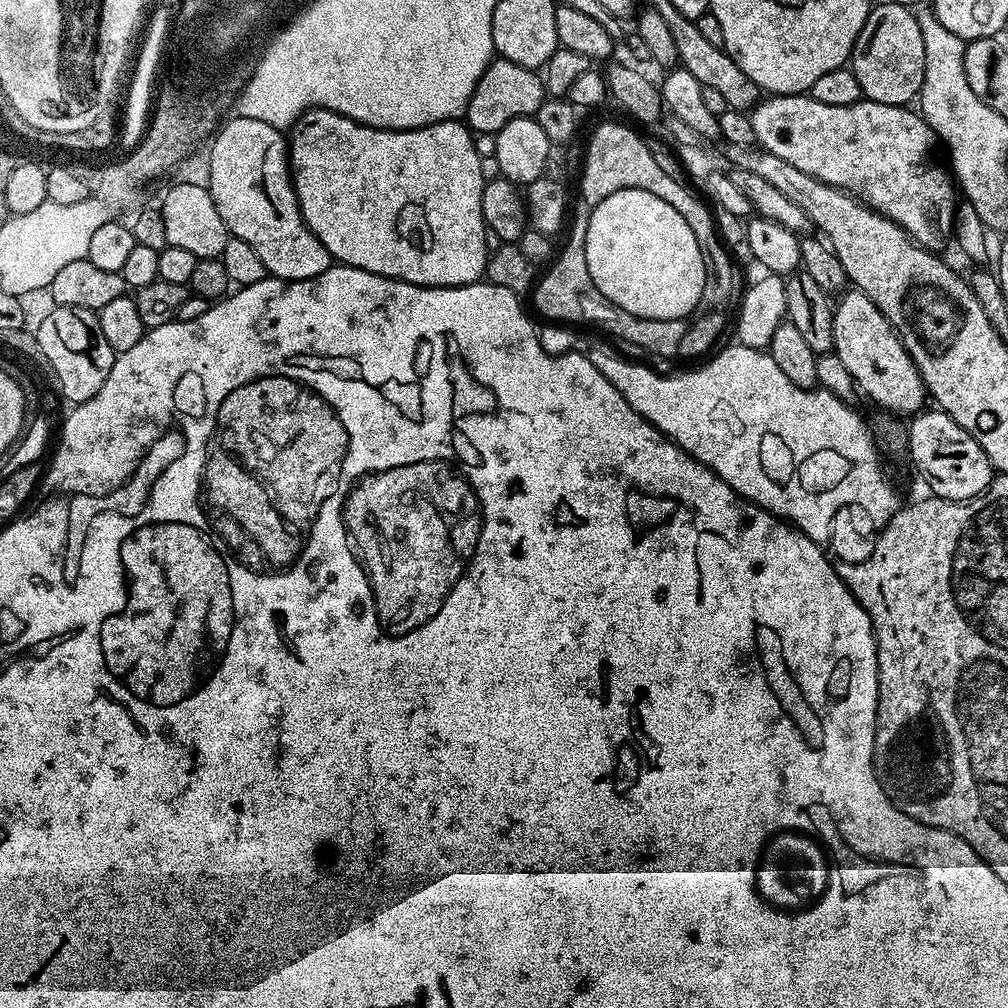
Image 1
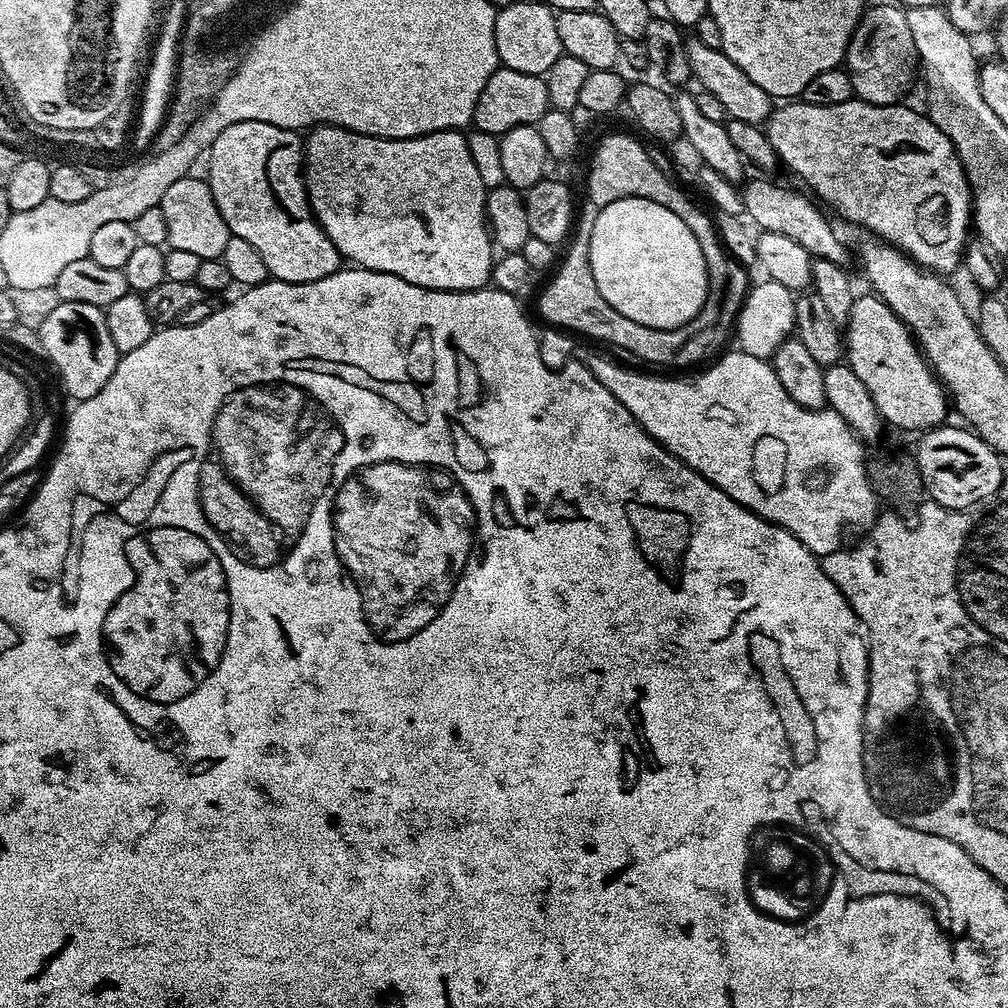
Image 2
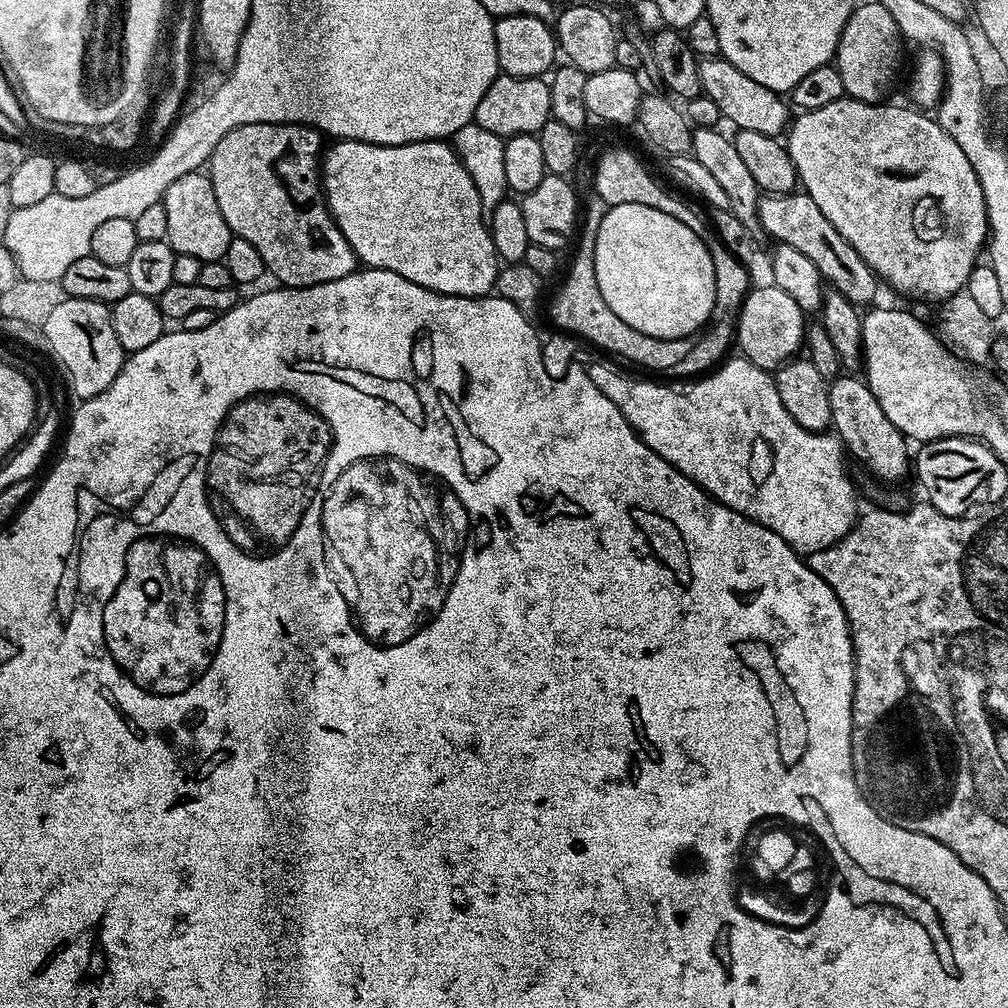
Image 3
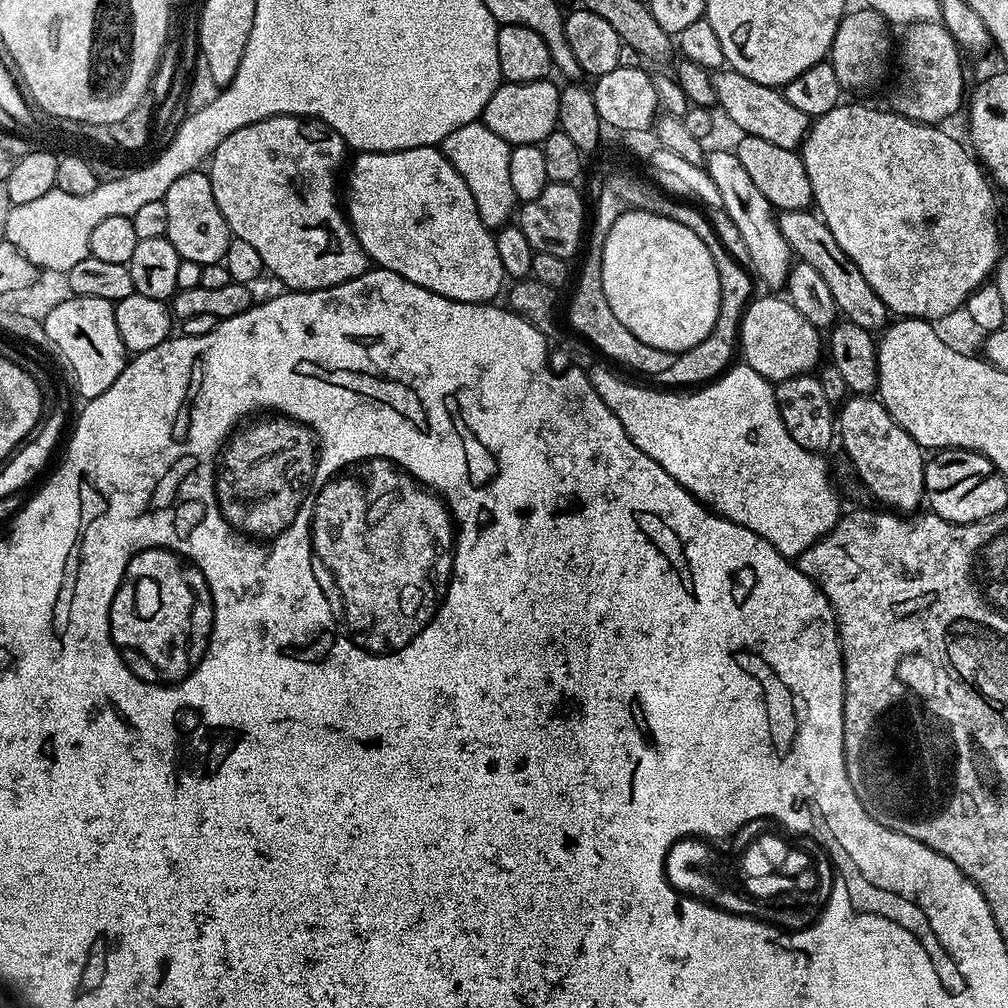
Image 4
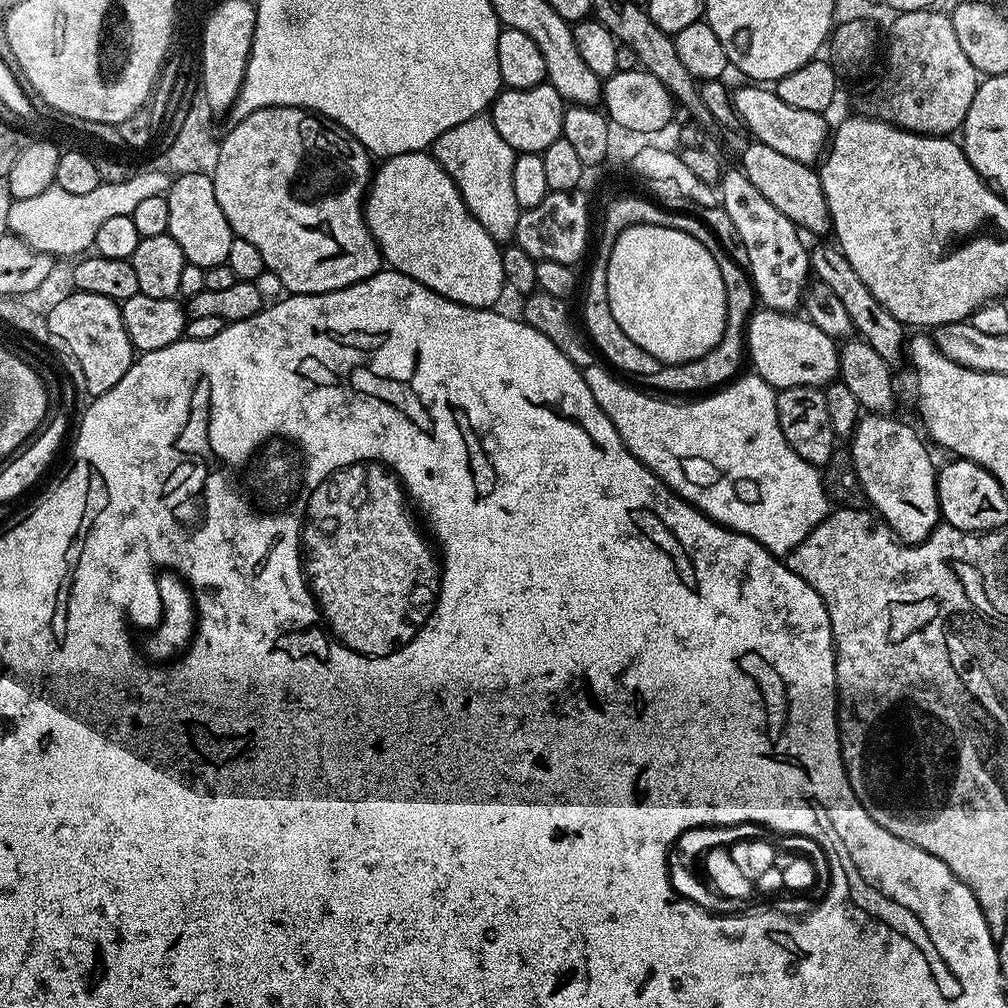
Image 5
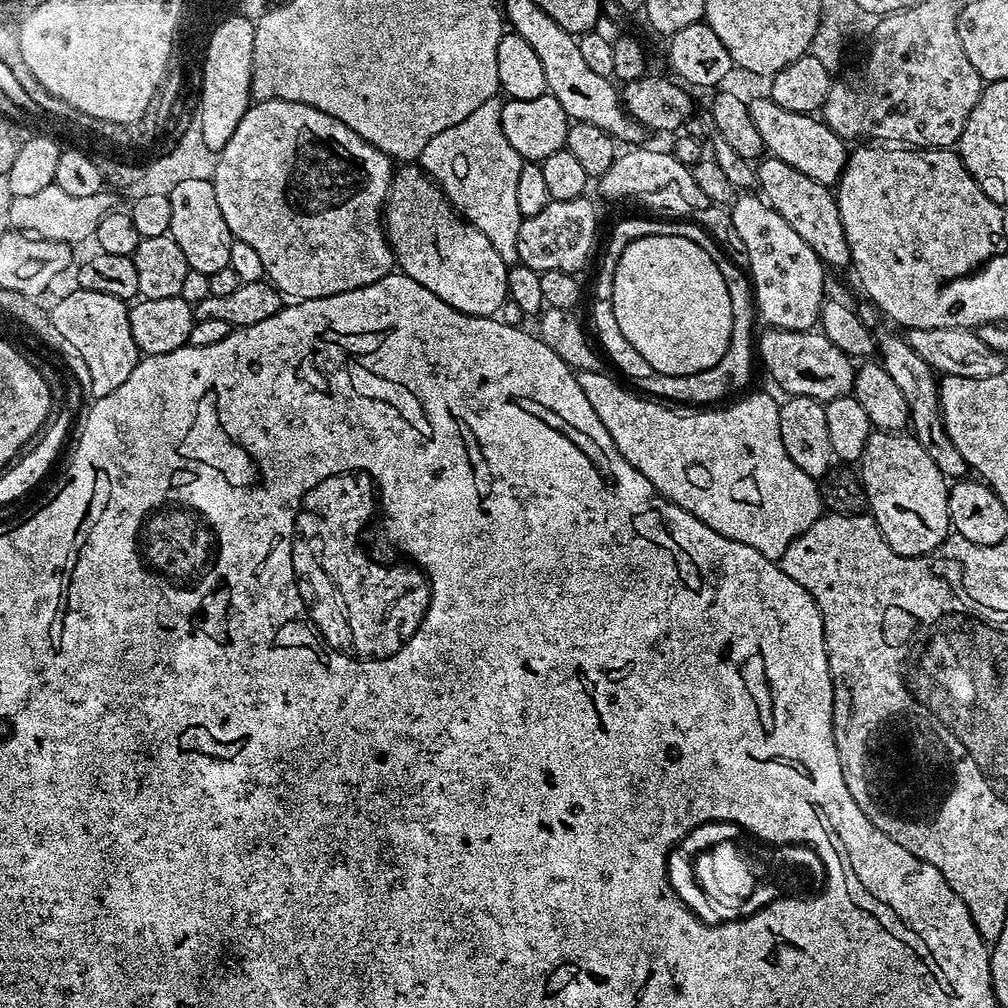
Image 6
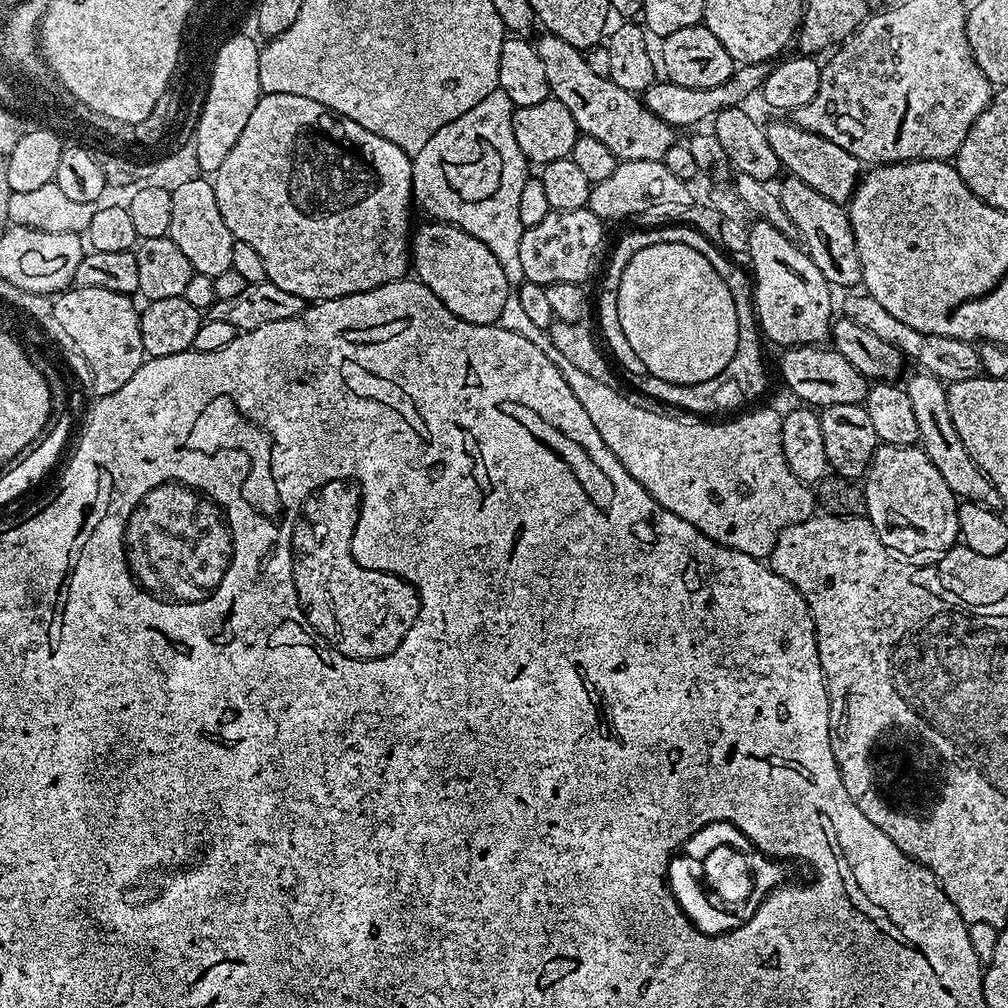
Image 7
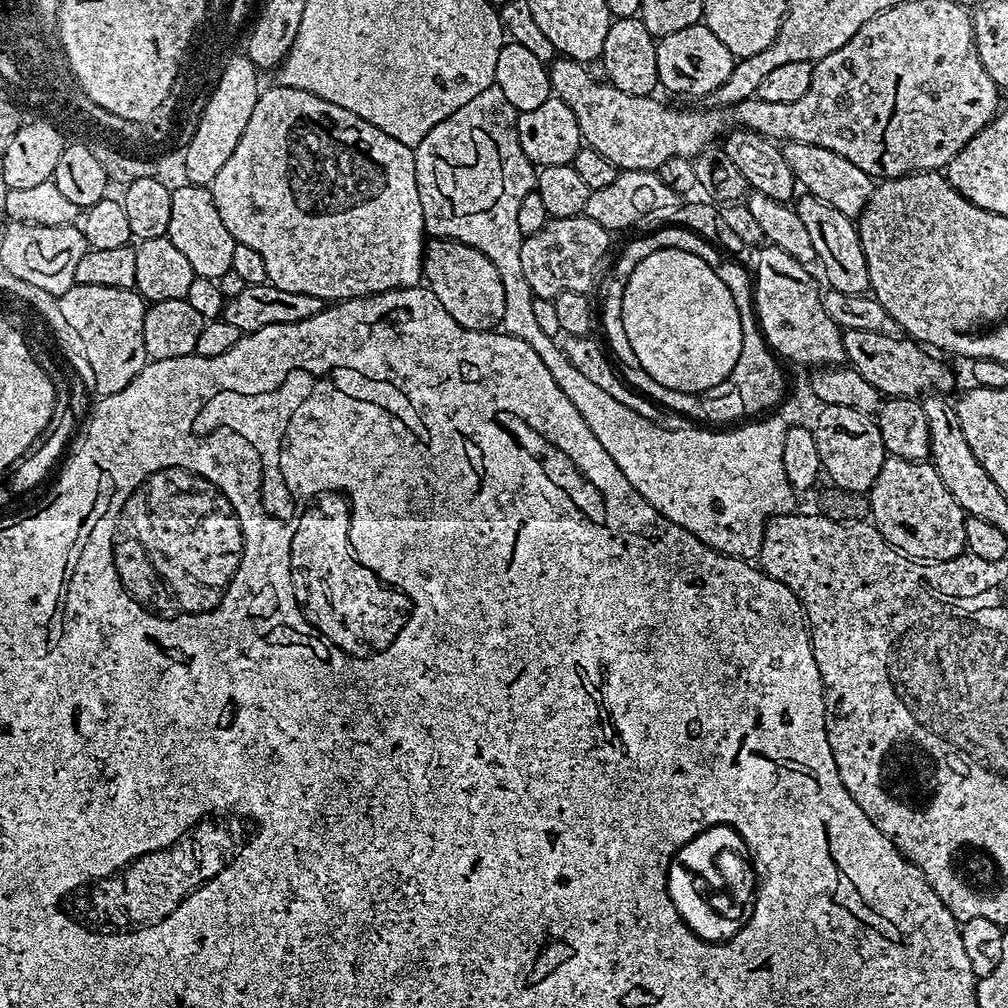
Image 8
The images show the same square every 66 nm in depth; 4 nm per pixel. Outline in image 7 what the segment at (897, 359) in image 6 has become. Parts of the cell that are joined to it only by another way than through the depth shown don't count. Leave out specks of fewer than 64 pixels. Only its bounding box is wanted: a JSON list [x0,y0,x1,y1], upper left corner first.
[906,370,1001,509]

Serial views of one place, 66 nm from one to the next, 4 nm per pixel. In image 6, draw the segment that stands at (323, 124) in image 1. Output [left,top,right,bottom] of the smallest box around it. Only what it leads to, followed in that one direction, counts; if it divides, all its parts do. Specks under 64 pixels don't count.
[386,162,509,317]

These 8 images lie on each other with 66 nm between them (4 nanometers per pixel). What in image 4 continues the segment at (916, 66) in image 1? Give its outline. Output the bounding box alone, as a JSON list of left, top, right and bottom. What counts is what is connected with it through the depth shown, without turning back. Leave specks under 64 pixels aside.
[830,7,894,92]

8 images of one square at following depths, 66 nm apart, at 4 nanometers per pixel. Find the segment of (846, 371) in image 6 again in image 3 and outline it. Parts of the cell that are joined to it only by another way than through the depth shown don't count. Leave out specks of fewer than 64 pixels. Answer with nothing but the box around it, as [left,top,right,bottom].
[738,288,806,370]

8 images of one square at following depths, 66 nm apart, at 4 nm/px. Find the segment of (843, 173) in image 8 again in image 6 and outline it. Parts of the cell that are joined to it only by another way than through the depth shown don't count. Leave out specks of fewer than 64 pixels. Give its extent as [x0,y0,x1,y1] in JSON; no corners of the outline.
[749,98,850,185]

